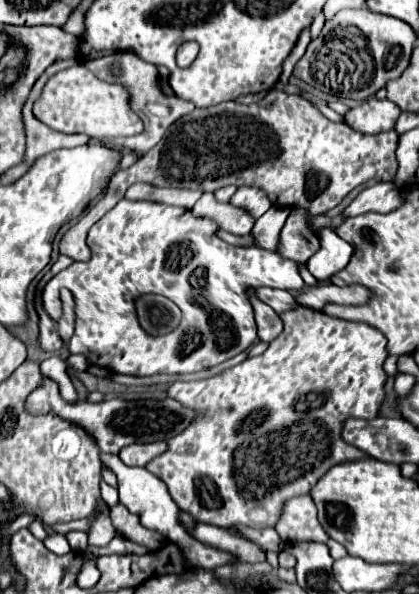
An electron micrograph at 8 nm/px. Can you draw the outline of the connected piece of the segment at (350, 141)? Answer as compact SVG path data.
M271 89L267 95L251 105L243 103L219 103L205 109L195 109L189 115L177 119L163 135L163 139L145 153L135 165L119 171L107 189L107 193L63 235L59 249L63 255L69 255L75 261L87 261L91 249L87 247L87 231L99 221L133 183L149 183L155 187L177 187L177 189L199 189L199 191L217 191L225 185L235 187L257 187L267 193L269 201L277 207L303 207L309 213L327 213L337 207L349 191L365 181L393 181L397 175L397 133L385 131L377 135L365 135L353 131L345 123L329 121L311 101L301 95L289 95L281 89Z

